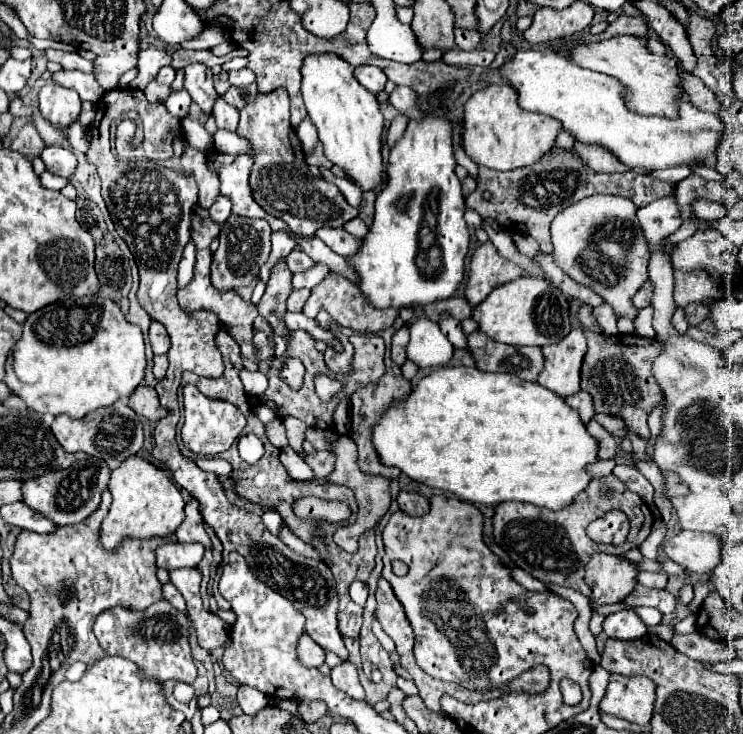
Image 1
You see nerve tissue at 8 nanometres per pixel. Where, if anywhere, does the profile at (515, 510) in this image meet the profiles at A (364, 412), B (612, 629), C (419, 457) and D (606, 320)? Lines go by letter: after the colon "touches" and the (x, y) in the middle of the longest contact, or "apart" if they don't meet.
A: apart
B: apart
C: touches (545, 507)
D: apart

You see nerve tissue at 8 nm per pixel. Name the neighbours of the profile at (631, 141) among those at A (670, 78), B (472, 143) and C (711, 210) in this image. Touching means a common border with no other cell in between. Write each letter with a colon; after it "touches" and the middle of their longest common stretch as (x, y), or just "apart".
A: touches (622, 90)
B: touches (532, 111)
C: apart

